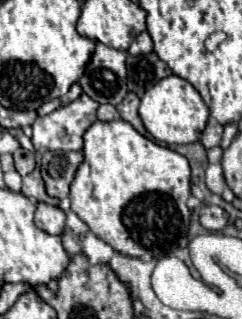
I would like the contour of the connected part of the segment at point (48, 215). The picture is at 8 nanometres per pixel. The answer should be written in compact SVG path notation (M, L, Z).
M42 202L36 206L34 222L44 232L60 236L62 230L64 230L64 220L66 220L66 214L58 206L48 206L48 204L42 204Z

